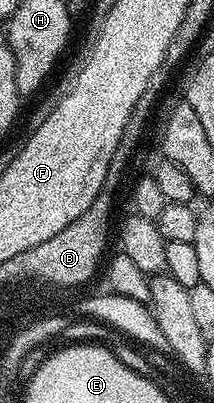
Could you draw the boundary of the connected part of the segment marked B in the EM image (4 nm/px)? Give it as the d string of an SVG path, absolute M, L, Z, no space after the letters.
M103 190L103 192L100 193L100 195L96 197L95 200L92 202L92 206L88 206L88 210L84 210L84 214L80 218L76 218L76 222L72 222L64 230L60 230L60 234L56 234L58 240L56 240L55 238L48 238L48 240L50 241L50 244L47 244L47 242L44 242L40 246L36 246L36 248L38 249L38 252L36 252L33 248L28 249L29 255L26 256L22 262L24 271L40 274L41 277L50 278L54 286L60 286L60 284L63 284L64 287L70 288L73 286L73 284L88 283L89 280L93 278L94 271L97 270L98 263L100 263L102 260L102 255L104 255L106 252L106 235L108 235L110 232L110 207L112 207L113 204L114 204L114 200L112 197L109 196L109 191Z

